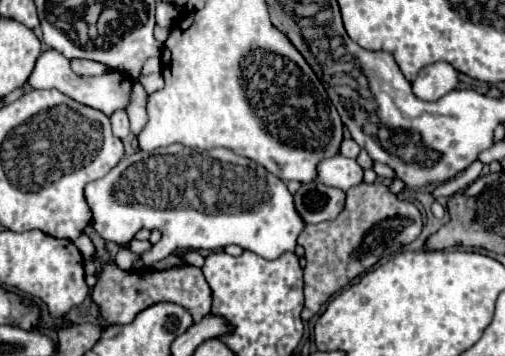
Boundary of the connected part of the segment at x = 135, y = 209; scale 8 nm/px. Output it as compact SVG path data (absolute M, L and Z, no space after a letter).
M167 146L153 152L137 150L131 156L125 156L109 174L87 184L85 198L93 212L93 228L105 238L119 246L127 246L133 236L141 230L161 230L161 240L157 250L153 248L145 262L147 266L171 256L175 250L221 250L227 244L237 244L245 250L251 250L267 260L275 260L287 250L295 250L297 236L305 228L305 222L299 218L293 206L293 196L289 194L283 180L267 172L257 162L237 156L227 148L197 150L187 146Z

